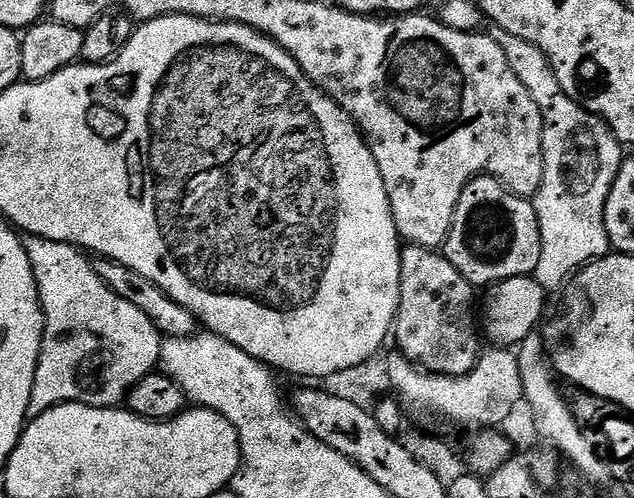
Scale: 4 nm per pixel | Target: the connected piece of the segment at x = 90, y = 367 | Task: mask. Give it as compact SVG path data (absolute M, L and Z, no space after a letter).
M27 235L23 239L22 245L28 254L28 262L32 262L32 274L38 283L42 313L46 316L46 329L44 330L44 338L40 346L40 358L36 366L36 378L32 382L32 398L28 402L27 417L30 420L40 418L40 414L52 410L58 404L87 404L93 408L113 408L121 405L125 401L126 393L131 392L135 388L140 382L140 378L144 378L149 372L153 372L158 368L160 346L164 339L162 333L159 332L158 327L148 318L148 314L136 310L136 306L132 306L132 302L120 298L120 294L116 294L108 287L104 282L104 278L100 278L100 274L96 274L91 257L83 249L76 248L72 244L56 242L52 238L40 238L39 236L31 235Z

